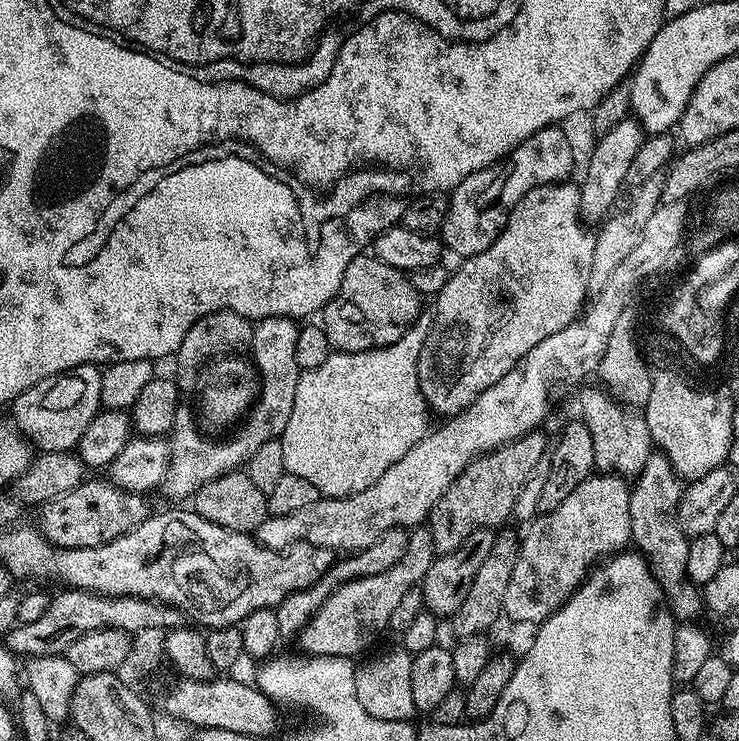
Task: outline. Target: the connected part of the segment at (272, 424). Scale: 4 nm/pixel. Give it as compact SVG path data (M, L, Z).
M284 316L266 318L255 325L254 336L259 341L254 348L254 367L259 373L259 395L250 411L243 417L242 423L236 428L241 427L237 432L229 431L217 444L208 444L208 440L200 440L200 431L192 428L192 421L195 420L192 404L181 403L180 409L176 412L170 433L172 457L162 485L162 492L170 499L176 500L172 502L187 501L199 488L206 486L206 482L227 472L237 471L239 466L247 465L254 450L258 450L258 446L263 446L266 442L277 439L286 430L286 422L290 422L290 410L294 410L296 379L300 373L294 362L294 342L298 338L297 321L287 320Z

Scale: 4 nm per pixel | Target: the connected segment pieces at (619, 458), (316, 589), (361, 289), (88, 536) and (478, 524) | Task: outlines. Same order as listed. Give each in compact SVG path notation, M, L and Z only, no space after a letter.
M584 386L580 392L579 419L590 430L590 438L594 441L594 462L601 473L625 478L639 476L642 466L646 466L646 458L654 451L650 426L646 426L643 415L613 398L603 387L588 388Z
M406 528L386 530L369 548L362 548L359 552L345 555L342 558L345 560L337 559L330 566L330 570L326 570L326 574L322 574L322 578L318 578L318 582L314 582L310 586L287 596L281 604L275 607L281 637L295 637L300 629L308 625L308 619L320 609L322 602L326 602L326 598L330 598L330 594L338 586L356 580L359 576L382 574L386 570L390 570L390 566L394 566L394 562L402 562L402 554L406 554L409 535L409 529Z
M361 254L346 266L346 274L342 274L342 286L338 286L338 294L324 308L322 327L326 330L326 338L330 346L338 352L365 352L371 348L385 348L406 334L412 325L421 319L420 303L422 297L414 290L407 275L399 272L394 266L386 266L375 254Z
M107 478L101 480L85 479L70 494L62 494L62 498L54 498L48 504L43 505L40 516L39 531L43 532L44 539L56 545L57 548L89 548L90 546L102 546L114 542L114 538L122 538L134 526L138 526L150 515L150 507L143 495L138 492L127 492L118 486L114 486L112 481Z
M540 430L527 432L514 442L487 452L485 456L472 460L462 470L462 474L454 478L450 490L446 490L442 498L438 498L426 521L427 528L432 532L434 550L437 554L458 550L458 546L462 546L462 542L466 542L466 538L470 538L474 530L483 528L496 530L501 527L499 524L503 520L511 518L512 511L515 510L516 503L519 502L520 495L528 484L528 479L535 474L540 459L542 464L549 451L549 441L548 444L544 441L542 433Z

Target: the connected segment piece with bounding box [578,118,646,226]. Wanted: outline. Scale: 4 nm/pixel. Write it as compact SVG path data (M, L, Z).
M625 118L595 141L597 144L593 146L588 165L584 168L584 181L578 184L580 219L585 225L599 225L617 207L616 199L620 196L620 188L625 187L624 179L630 171L630 162L634 162L634 154L638 154L638 146L642 146L645 135L638 121Z

